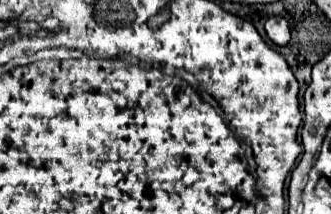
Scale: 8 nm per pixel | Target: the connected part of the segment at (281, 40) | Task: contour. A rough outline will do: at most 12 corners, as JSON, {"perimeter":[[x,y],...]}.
{"perimeter":[[283,17],[267,19],[265,31],[279,47],[291,41],[289,23]]}

